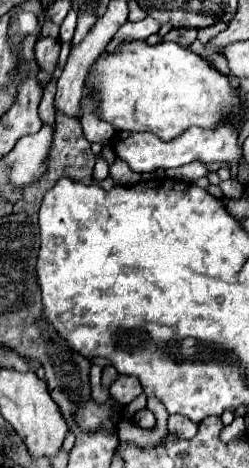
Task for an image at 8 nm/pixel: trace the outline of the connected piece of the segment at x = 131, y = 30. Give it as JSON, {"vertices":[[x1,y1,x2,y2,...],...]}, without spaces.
{"vertices":[[145,18,141,22,127,22,127,24,123,24,119,28,117,36,107,44,105,50,107,52,115,52,121,44,127,44,127,42,133,42,133,40,145,40,147,36,155,34,159,28,161,26,155,20,151,20,151,18]]}

